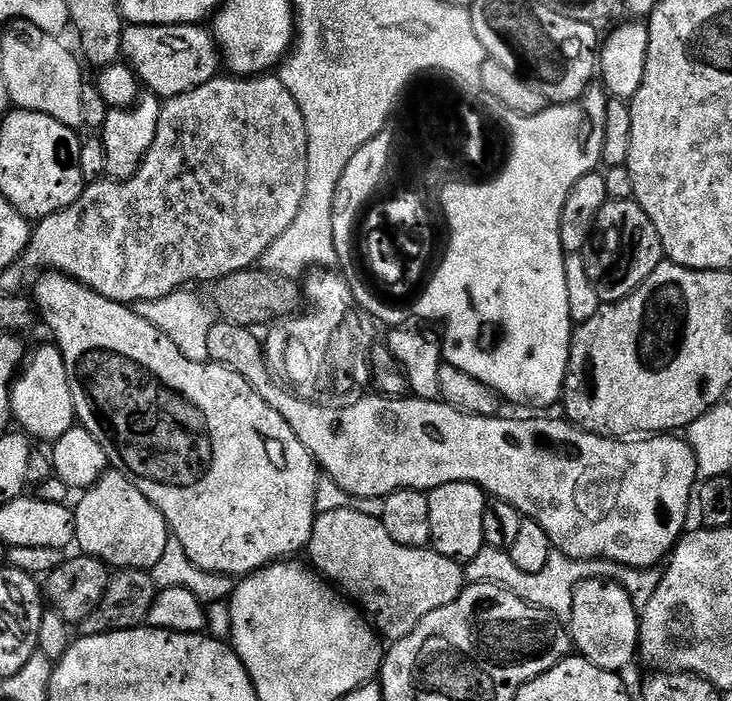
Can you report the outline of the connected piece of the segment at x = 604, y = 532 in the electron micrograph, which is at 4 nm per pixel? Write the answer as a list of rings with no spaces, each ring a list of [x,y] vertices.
[[[217,322],[210,330],[210,342],[208,343],[208,355],[217,365],[231,368],[233,373],[242,378],[246,378],[249,389],[255,392],[259,399],[263,400],[267,407],[271,408],[275,415],[279,416],[283,423],[294,430],[294,434],[306,446],[306,450],[316,459],[317,465],[334,482],[348,492],[352,497],[358,499],[386,497],[391,492],[396,492],[400,488],[415,488],[417,490],[431,490],[442,486],[446,482],[470,482],[476,484],[489,497],[504,500],[510,506],[514,506],[520,515],[538,522],[542,530],[550,538],[553,549],[562,554],[566,554],[575,560],[613,560],[619,564],[625,564],[631,568],[654,568],[661,562],[667,561],[672,555],[673,548],[685,535],[688,522],[688,511],[694,504],[694,489],[698,484],[696,472],[695,450],[693,450],[687,439],[676,434],[652,434],[647,438],[613,438],[611,436],[599,436],[593,432],[583,432],[575,424],[567,419],[560,420],[504,420],[494,416],[471,416],[465,412],[459,412],[456,408],[451,408],[448,404],[440,400],[417,400],[415,398],[393,398],[379,394],[365,394],[359,400],[340,406],[329,406],[319,402],[313,402],[301,398],[295,391],[289,390],[283,383],[275,384],[268,377],[270,365],[266,359],[266,348],[255,336],[252,328],[243,328],[237,324],[227,322]]]

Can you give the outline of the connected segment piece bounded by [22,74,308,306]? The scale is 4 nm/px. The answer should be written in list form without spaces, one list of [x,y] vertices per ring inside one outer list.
[[[231,74],[217,75],[215,80],[206,82],[194,90],[181,96],[173,96],[163,101],[158,118],[158,134],[141,162],[140,168],[128,180],[105,178],[89,183],[84,192],[66,210],[56,213],[54,218],[45,219],[35,225],[32,241],[23,257],[25,264],[35,274],[43,274],[49,270],[60,272],[63,276],[84,284],[90,290],[102,294],[102,298],[110,298],[119,304],[134,306],[140,300],[157,300],[166,298],[172,292],[179,292],[185,286],[192,286],[195,280],[215,282],[223,276],[235,272],[244,272],[247,268],[259,265],[260,260],[290,230],[290,222],[298,218],[298,210],[302,206],[302,198],[306,194],[306,178],[308,177],[308,135],[306,122],[302,118],[302,110],[298,110],[298,102],[294,102],[294,94],[286,90],[279,75],[261,74],[241,78]]]

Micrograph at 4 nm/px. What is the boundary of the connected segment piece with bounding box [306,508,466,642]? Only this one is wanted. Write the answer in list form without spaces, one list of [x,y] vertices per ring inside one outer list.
[[[350,508],[317,515],[306,556],[312,559],[311,567],[355,602],[368,623],[388,642],[406,638],[426,614],[450,606],[466,587],[463,567],[456,561],[442,558],[431,547],[398,546],[386,534],[380,518]]]

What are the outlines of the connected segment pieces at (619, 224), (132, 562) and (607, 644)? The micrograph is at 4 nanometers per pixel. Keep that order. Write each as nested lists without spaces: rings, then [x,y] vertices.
[[[635,199],[608,200],[604,203],[596,219],[596,232],[596,257],[591,257],[588,273],[590,282],[594,282],[594,290],[598,290],[601,304],[613,304],[634,294],[634,290],[638,290],[638,286],[642,286],[642,282],[646,282],[646,278],[650,278],[650,274],[665,263],[662,238],[658,238],[654,222],[650,222],[646,210],[642,210]]]
[[[115,470],[105,472],[103,478],[81,496],[84,497],[74,504],[76,513],[75,543],[78,548],[80,544],[79,551],[83,555],[102,561],[112,570],[125,568],[150,570],[156,565],[158,558],[162,558],[162,554],[166,554],[166,542],[170,539],[166,518],[153,506],[150,498],[146,498],[146,494],[142,494],[142,490],[138,490],[138,486],[134,486],[128,481],[123,472]]]
[[[591,580],[578,586],[572,599],[572,614],[567,617],[566,624],[575,651],[602,670],[623,673],[624,667],[637,659],[640,617],[630,594],[626,594],[622,586],[608,580]]]

